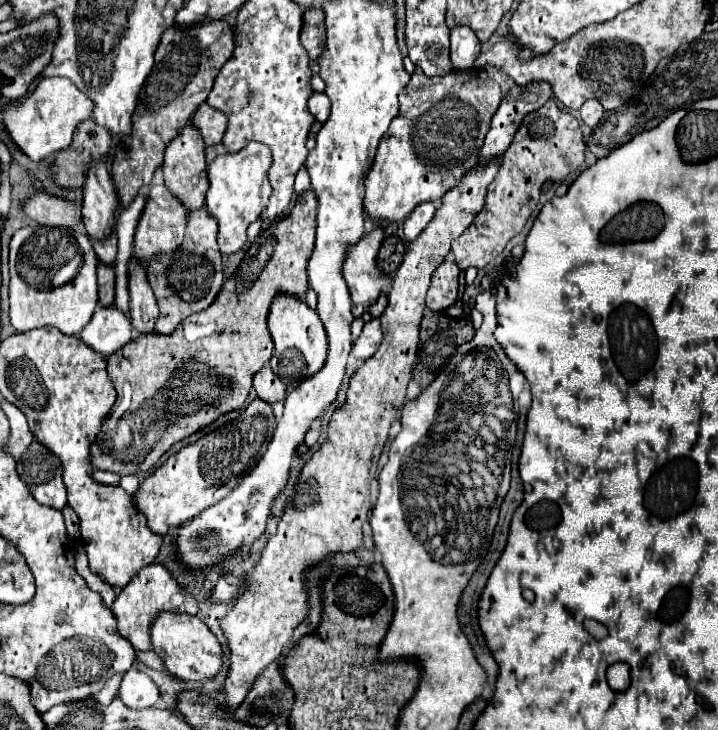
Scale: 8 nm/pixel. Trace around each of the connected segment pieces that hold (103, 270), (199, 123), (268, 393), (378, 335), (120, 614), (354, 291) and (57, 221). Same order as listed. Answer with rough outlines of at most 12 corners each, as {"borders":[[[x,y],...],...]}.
{"borders":[[[116,261],[98,263],[100,305],[114,303]],[[202,103],[192,123],[202,131],[204,141],[218,145],[228,119],[208,103]],[[270,365],[254,375],[257,396],[266,403],[284,401],[286,385]],[[380,321],[364,323],[350,355],[368,359],[382,341]],[[160,563],[140,569],[112,605],[118,631],[150,649],[160,611],[198,613]],[[384,229],[348,247],[344,281],[352,301],[370,307],[390,277],[376,269]],[[48,193],[22,203],[22,213],[46,227],[80,223],[80,203]]]}

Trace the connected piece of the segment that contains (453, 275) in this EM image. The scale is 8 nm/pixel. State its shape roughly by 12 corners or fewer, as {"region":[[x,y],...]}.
{"region":[[452,255],[434,271],[426,307],[442,313],[458,301],[460,269]]}

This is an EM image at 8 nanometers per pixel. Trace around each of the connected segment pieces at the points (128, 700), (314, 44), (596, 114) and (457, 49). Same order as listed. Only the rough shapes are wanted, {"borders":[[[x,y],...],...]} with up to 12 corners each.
{"borders":[[[132,667],[120,683],[120,699],[132,709],[158,701],[158,687]],[[304,11],[302,45],[318,59],[326,45],[324,11]],[[588,99],[580,117],[588,127],[596,127],[604,115],[602,103]],[[452,27],[454,69],[472,69],[480,41],[470,27]]]}

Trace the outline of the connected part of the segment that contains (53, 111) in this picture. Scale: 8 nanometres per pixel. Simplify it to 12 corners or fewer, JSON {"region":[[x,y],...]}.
{"region":[[44,77],[2,121],[42,161],[72,143],[92,101],[70,79]]}

